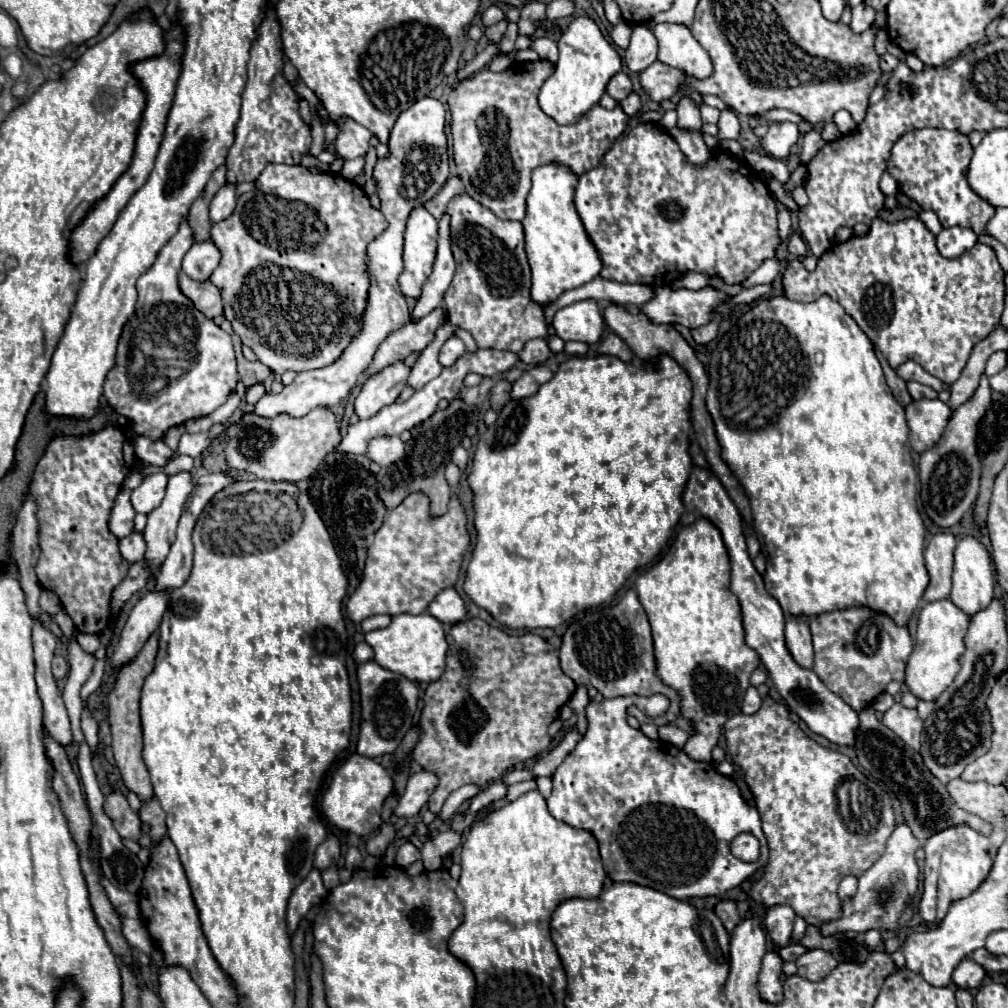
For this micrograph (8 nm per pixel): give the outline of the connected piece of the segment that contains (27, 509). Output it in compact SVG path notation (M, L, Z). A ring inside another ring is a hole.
M28 492L26 494L26 500L18 512L18 518L16 518L16 526L12 530L12 558L14 562L18 564L18 578L20 578L20 584L22 584L22 590L26 594L26 606L28 606L28 612L34 620L40 620L40 624L44 624L44 628L48 628L64 646L68 646L68 642L76 640L76 636L64 636L58 628L58 624L54 622L52 616L48 616L48 612L40 612L40 592L42 592L42 586L38 584L36 580L36 560L40 556L40 544L38 544L38 538L40 538L40 522L38 522L38 516L36 516L38 508L36 508L36 500L32 500L32 494Z

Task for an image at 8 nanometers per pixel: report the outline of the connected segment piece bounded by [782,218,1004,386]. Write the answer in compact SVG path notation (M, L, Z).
M876 218L864 236L852 236L850 240L836 244L820 256L814 272L808 272L800 260L792 260L784 272L786 298L796 302L812 302L828 294L840 302L844 310L856 320L862 332L882 352L892 368L904 360L918 362L926 372L940 378L944 384L958 380L962 368L968 362L972 346L990 334L1000 322L1004 302L1004 270L998 264L994 250L986 244L976 244L960 258L948 260L936 250L934 234L918 218L908 218L896 224L886 224Z

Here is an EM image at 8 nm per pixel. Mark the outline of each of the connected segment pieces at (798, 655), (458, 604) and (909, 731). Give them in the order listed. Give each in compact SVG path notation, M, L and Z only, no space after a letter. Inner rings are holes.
M786 618L786 646L794 662L802 668L812 668L812 638L806 618Z
M446 588L432 600L428 612L442 624L456 624L466 616L466 604L454 588Z
M894 704L888 712L884 712L884 726L888 726L898 738L904 740L910 748L920 752L920 734L924 728L924 720L918 716L916 708L906 708L902 704Z

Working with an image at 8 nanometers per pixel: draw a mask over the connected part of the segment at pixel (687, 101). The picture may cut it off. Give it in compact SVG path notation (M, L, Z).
M684 94L680 98L676 112L678 112L678 126L680 128L686 128L686 130L700 130L702 128L698 104L694 102L694 98L690 94Z

